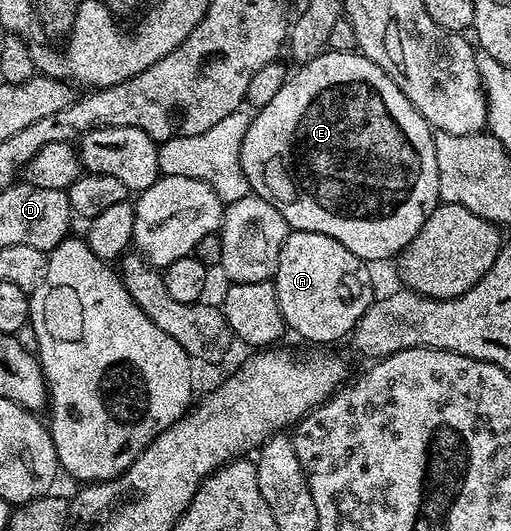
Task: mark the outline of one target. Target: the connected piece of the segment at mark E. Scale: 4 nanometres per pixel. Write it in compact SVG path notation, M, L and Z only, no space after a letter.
M325 51L319 53L314 59L303 62L299 66L297 73L293 72L288 80L284 82L282 91L270 99L270 103L259 106L258 115L255 114L249 123L249 130L246 131L246 137L242 141L241 147L241 167L245 171L245 177L249 181L251 192L258 197L266 198L273 207L276 208L286 219L289 230L299 231L301 233L321 233L338 243L342 247L350 250L354 256L360 258L365 263L372 261L384 261L395 258L403 249L408 246L410 239L418 235L422 223L426 223L428 216L436 210L440 201L440 192L438 191L438 155L434 151L436 142L436 133L426 119L422 119L420 112L402 95L402 91L374 63L369 57L364 56L359 51L351 53L333 53Z

